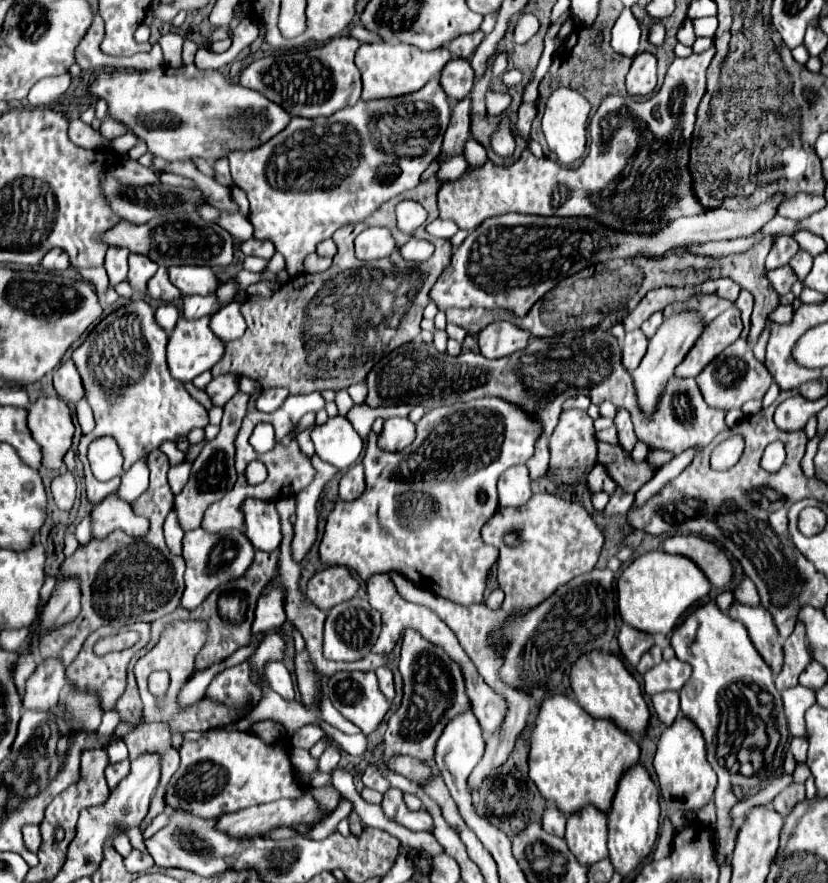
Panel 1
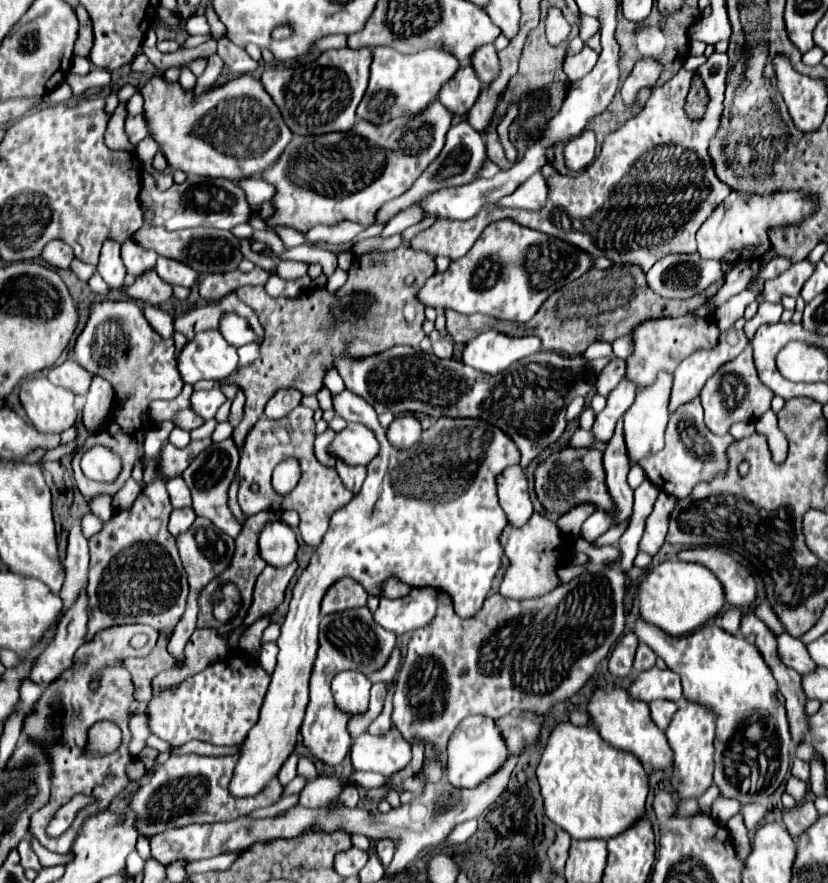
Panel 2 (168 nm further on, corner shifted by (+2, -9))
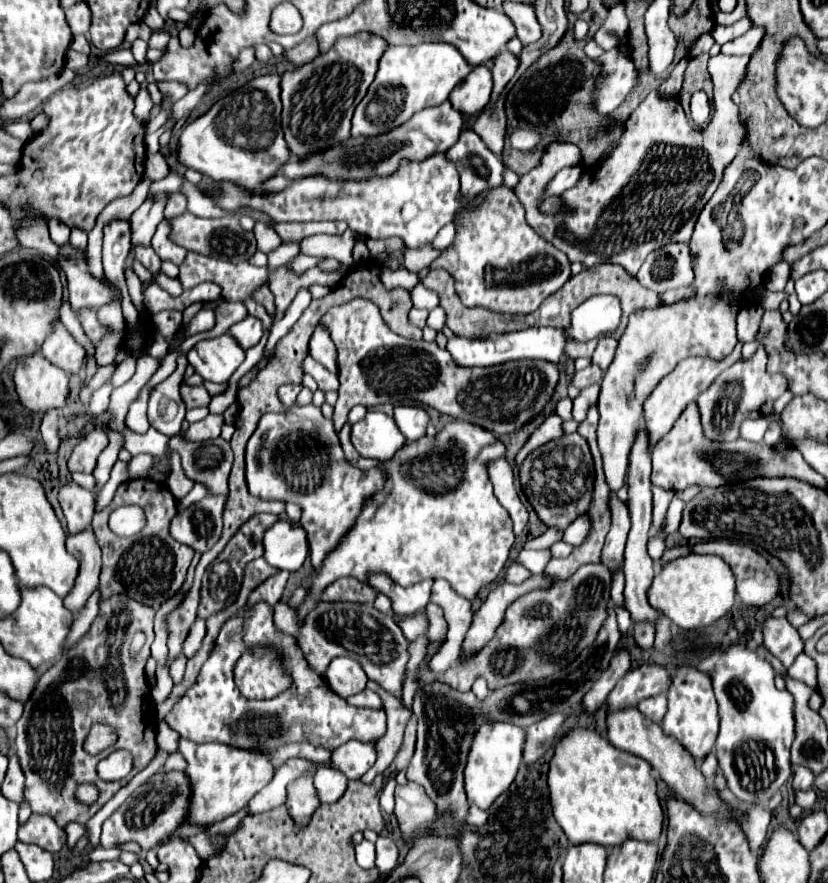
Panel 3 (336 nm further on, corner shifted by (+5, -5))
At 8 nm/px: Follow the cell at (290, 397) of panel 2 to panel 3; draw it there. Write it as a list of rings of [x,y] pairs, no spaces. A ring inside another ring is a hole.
[[[284,384],[284,386],[280,386],[280,390],[278,390],[278,398],[280,398],[280,402],[282,402],[286,408],[290,408],[292,404],[286,404],[286,400],[294,400],[294,402],[296,402],[296,396],[298,396],[300,390],[302,390],[302,386]]]

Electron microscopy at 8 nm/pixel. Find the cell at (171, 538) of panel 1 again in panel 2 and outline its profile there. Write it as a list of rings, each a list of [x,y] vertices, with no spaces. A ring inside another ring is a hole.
[[[187,506],[187,508],[177,508],[171,512],[171,520],[169,520],[169,532],[173,536],[179,536],[183,530],[187,530],[191,526],[191,522],[195,520],[195,510],[193,506]]]

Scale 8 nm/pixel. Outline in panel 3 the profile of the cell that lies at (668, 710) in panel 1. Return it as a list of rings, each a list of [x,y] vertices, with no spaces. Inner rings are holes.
[[[660,694],[660,696],[652,696],[648,700],[642,700],[638,704],[638,710],[646,714],[646,718],[650,718],[652,722],[660,724],[662,718],[664,718],[664,710],[666,710],[666,696]]]

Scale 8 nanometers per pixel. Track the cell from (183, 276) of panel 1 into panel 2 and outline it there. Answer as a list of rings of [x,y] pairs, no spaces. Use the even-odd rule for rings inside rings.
[[[165,256],[157,258],[155,270],[165,282],[169,282],[173,286],[181,284],[181,286],[191,288],[195,284],[195,278],[197,278],[197,272],[191,266],[187,266],[185,262],[173,260],[173,258],[165,258]]]

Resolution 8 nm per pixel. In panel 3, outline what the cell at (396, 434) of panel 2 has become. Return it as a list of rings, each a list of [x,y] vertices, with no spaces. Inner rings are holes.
[[[396,406],[394,408],[394,422],[406,440],[418,440],[420,436],[424,436],[428,420],[430,420],[428,412],[420,406]]]

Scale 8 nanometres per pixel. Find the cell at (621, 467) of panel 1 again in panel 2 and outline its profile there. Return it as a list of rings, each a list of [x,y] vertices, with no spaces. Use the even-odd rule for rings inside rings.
[[[563,448],[541,460],[535,468],[535,492],[549,514],[567,514],[579,504],[593,504],[597,510],[611,508],[607,486],[603,486],[603,452],[599,448]]]

